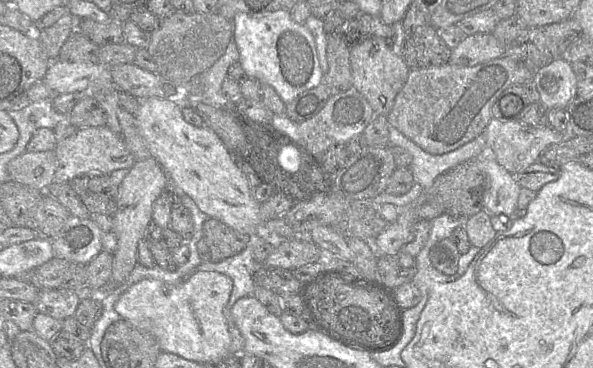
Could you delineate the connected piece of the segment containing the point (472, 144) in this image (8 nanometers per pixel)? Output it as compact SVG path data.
M389 125L389 144L405 148L412 156L410 168L416 184L429 189L433 182L449 169L460 163L475 160L486 148L484 133L461 147L445 153L431 154L406 137L394 126Z

